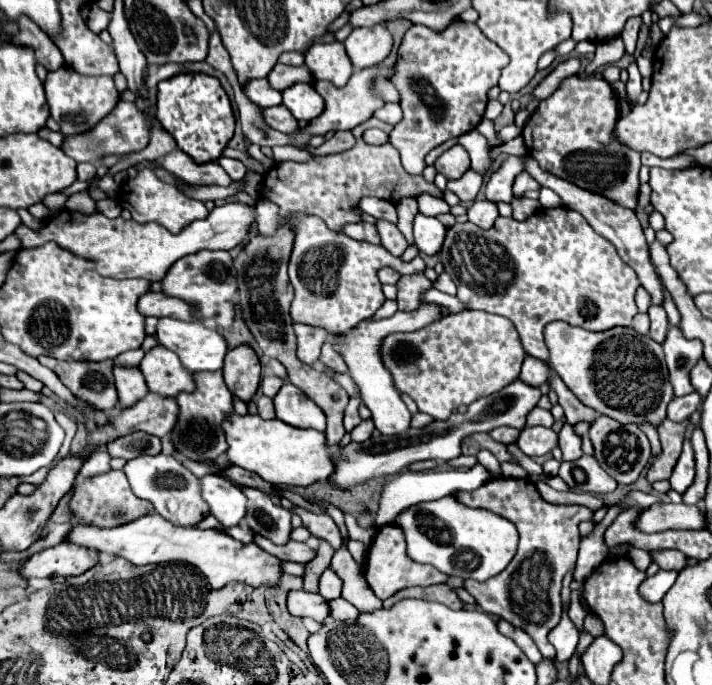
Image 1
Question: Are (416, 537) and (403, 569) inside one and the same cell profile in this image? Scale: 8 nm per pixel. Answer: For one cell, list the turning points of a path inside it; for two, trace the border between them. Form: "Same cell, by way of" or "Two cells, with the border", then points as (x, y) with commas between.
Two cells, with the border (395, 523), (403, 529), (408, 559), (419, 564), (431, 564), (431, 566), (435, 566), (439, 572), (446, 574), (448, 577)

